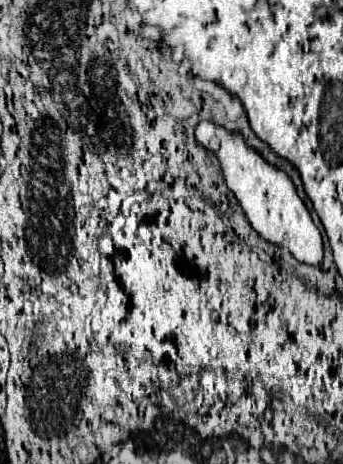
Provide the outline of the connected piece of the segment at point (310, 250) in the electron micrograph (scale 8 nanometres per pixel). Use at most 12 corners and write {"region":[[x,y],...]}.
{"region":[[199,122],[253,230],[319,266],[321,232],[283,170]]}

